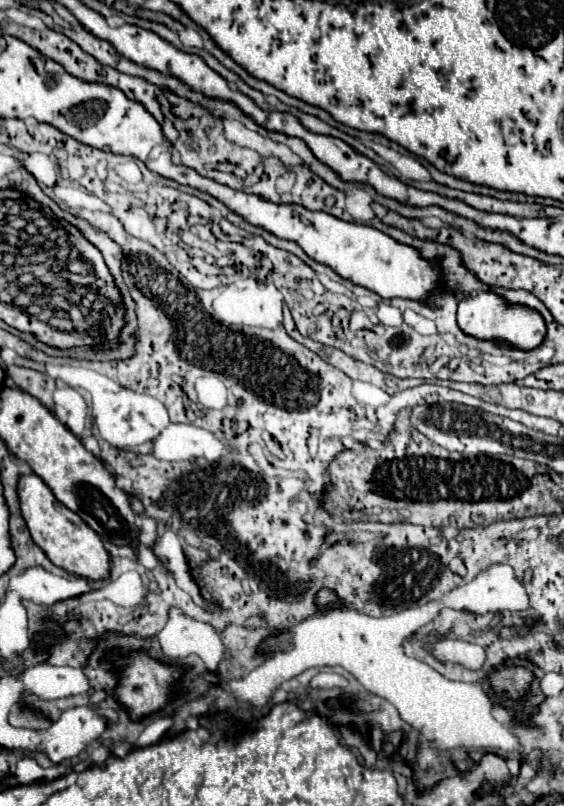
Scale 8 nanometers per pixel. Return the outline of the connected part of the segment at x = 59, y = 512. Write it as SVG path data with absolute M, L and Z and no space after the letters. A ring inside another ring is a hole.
M36 474L20 476L20 508L32 540L44 550L54 566L88 580L110 578L110 554L100 536L88 524L84 524L84 520L76 512L60 504L52 490Z

